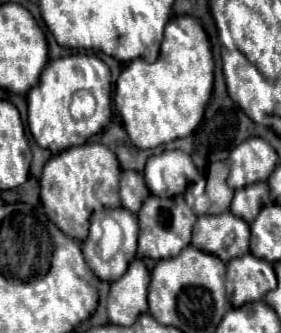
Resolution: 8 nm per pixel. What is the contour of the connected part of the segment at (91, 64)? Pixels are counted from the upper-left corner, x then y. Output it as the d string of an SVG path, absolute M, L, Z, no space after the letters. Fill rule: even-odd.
M75 53L65 58L51 60L43 74L39 86L31 88L27 94L29 102L29 130L41 148L51 152L63 152L71 146L85 144L91 136L101 132L111 120L111 74L105 62L94 55ZM77 90L89 90L97 98L97 114L85 120L75 120L69 114L71 96Z

